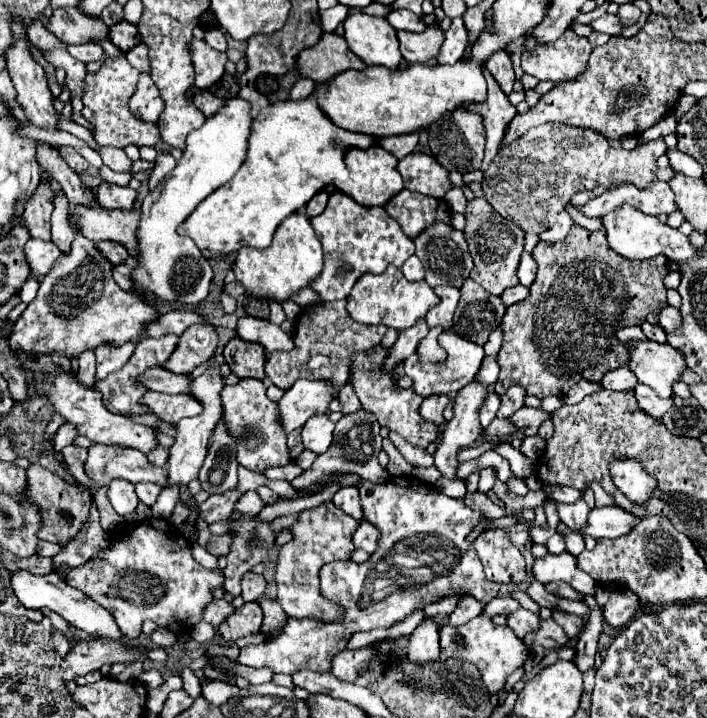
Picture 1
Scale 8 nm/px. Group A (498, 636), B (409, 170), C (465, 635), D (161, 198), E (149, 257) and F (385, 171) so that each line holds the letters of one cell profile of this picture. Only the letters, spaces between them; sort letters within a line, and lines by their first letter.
A C
B
D E
F

